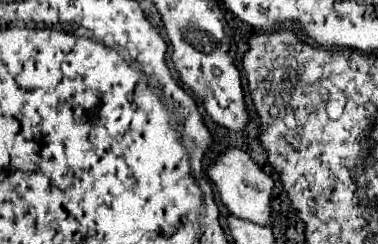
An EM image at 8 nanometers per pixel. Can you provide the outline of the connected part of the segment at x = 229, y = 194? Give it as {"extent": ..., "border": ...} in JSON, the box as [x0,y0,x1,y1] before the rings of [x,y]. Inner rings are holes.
{"extent":[208,148,274,228],"border":[[[228,148],[208,170],[208,176],[214,180],[214,184],[220,190],[222,202],[226,208],[232,212],[232,216],[254,222],[258,226],[274,228],[272,220],[272,190],[274,190],[274,180],[258,166],[252,162],[252,158],[238,148]]]}

